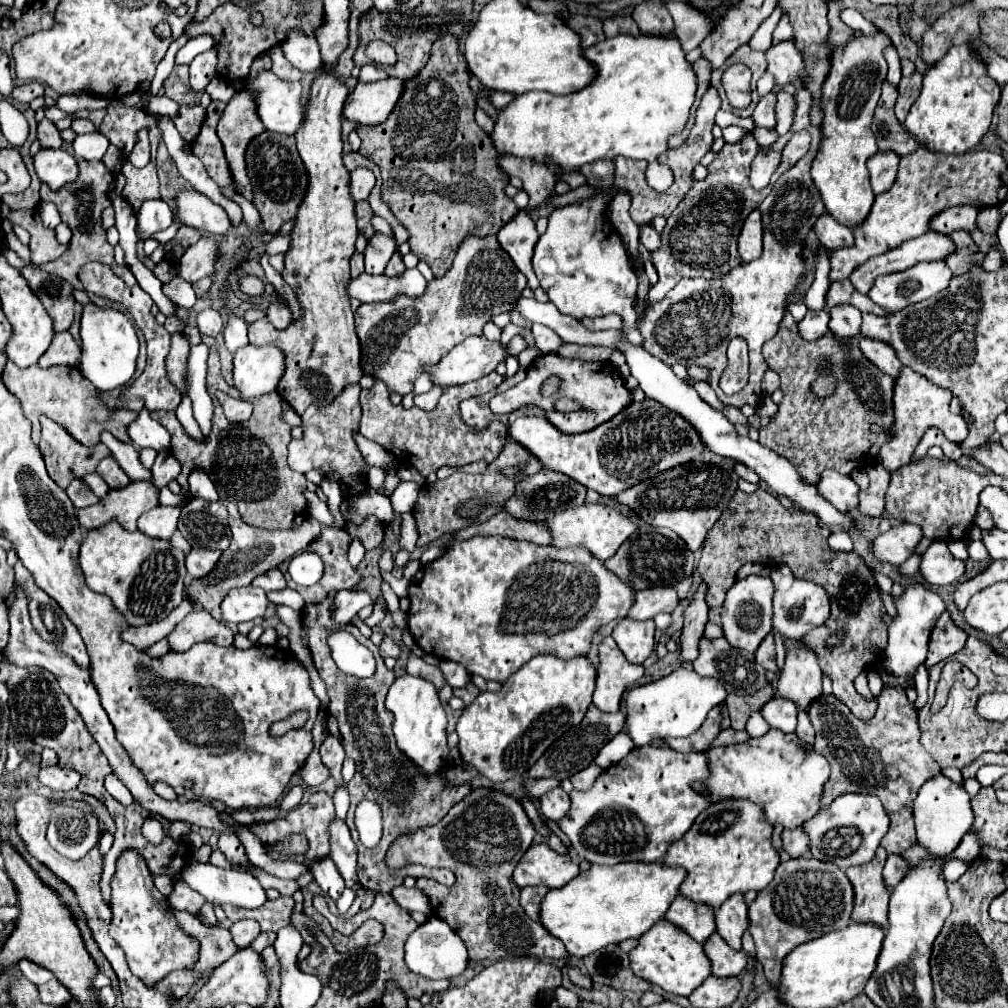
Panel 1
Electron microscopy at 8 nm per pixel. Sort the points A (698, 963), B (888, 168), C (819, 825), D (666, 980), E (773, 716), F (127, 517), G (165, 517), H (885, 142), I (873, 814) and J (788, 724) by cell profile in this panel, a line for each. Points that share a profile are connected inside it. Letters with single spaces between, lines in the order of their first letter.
A D
B
C I
E J
F
G
H

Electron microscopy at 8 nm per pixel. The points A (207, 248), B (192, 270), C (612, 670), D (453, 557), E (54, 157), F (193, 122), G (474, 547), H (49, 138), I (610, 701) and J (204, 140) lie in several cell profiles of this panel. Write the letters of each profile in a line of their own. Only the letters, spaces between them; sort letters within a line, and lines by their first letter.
A B
C I
D G
E
F
H
J

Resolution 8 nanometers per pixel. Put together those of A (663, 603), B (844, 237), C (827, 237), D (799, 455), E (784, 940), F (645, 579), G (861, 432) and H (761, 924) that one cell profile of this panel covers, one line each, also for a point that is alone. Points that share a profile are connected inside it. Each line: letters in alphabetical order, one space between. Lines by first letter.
A
B C
D G
E H
F

